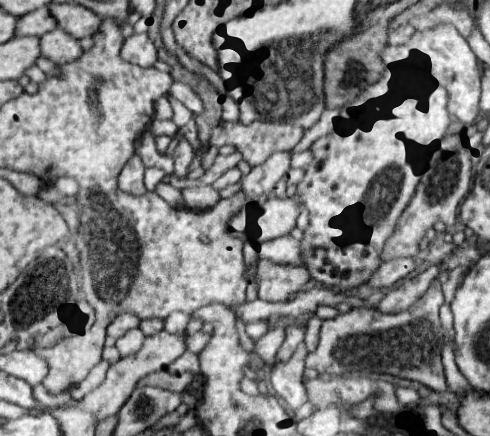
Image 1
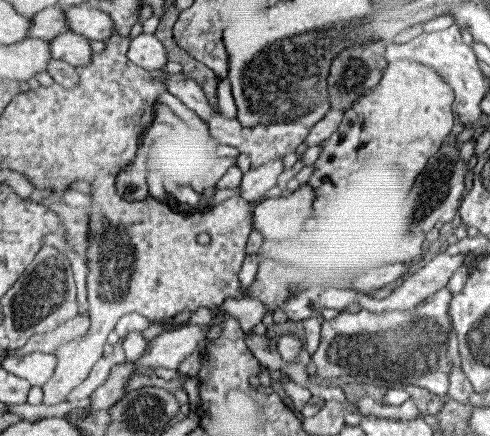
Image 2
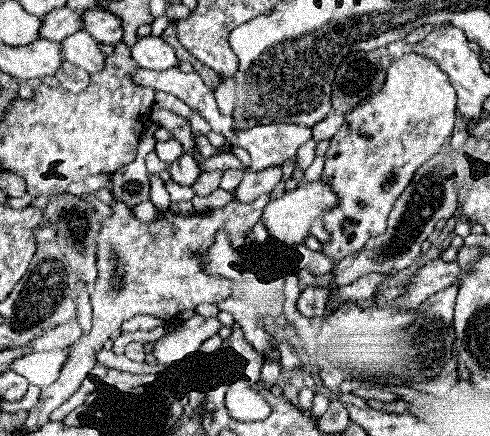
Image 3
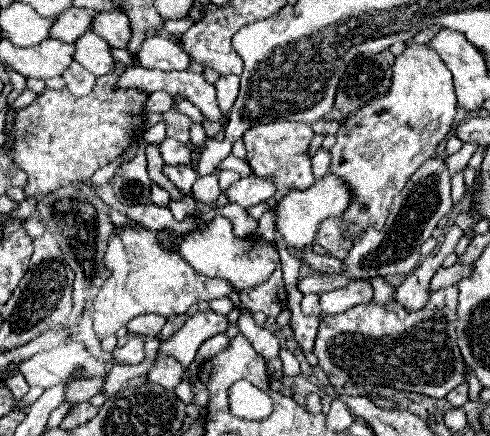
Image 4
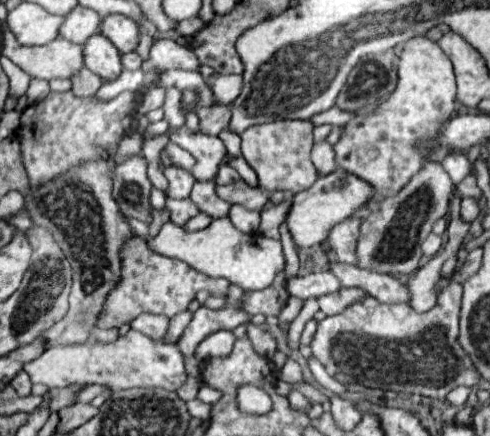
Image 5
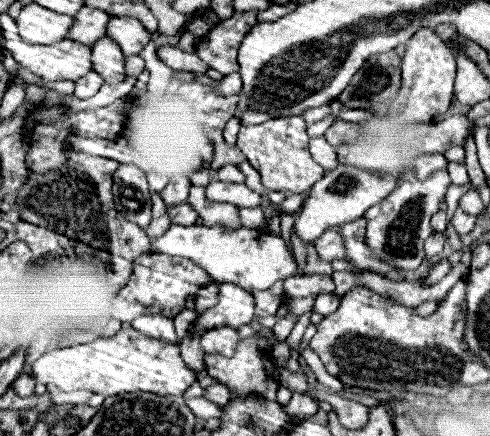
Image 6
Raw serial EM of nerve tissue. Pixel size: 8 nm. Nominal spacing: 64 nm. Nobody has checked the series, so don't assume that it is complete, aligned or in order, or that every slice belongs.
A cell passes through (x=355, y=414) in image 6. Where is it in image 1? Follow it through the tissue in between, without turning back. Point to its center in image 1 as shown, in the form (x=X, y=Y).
(x=323, y=425)

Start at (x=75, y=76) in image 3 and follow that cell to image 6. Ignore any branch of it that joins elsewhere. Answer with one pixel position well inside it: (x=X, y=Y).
(x=87, y=87)

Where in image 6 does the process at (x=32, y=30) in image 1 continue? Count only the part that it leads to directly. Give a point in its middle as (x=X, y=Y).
(x=90, y=25)

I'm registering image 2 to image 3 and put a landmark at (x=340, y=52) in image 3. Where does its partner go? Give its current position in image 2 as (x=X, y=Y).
(x=340, y=52)

